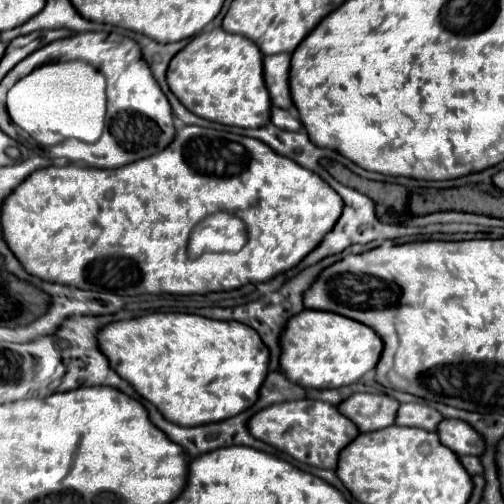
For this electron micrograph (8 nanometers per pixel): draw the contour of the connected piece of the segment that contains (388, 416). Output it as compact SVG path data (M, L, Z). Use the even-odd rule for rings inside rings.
M354 393L338 407L348 419L352 417L352 423L360 427L360 433L370 433L390 427L396 421L396 409L400 403L388 395Z

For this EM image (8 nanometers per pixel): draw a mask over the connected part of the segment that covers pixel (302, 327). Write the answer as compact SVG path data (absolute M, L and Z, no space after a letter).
M304 309L288 321L280 343L280 365L286 377L302 387L314 389L344 387L356 383L364 373L376 367L384 349L382 339L368 325L362 325L338 313L312 309Z

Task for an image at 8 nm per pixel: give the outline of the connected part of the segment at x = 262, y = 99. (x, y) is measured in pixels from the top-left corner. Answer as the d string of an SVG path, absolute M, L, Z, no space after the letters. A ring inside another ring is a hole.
M224 29L196 35L174 55L166 79L180 103L198 117L244 129L258 129L270 123L272 103L262 77L262 53L242 35Z

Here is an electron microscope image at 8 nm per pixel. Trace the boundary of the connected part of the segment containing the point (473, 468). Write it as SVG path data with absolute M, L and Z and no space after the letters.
M468 455L468 457L460 457L460 461L462 461L464 469L466 469L470 475L482 475L482 473L484 473L484 467L480 465L480 459L478 459L478 457Z

